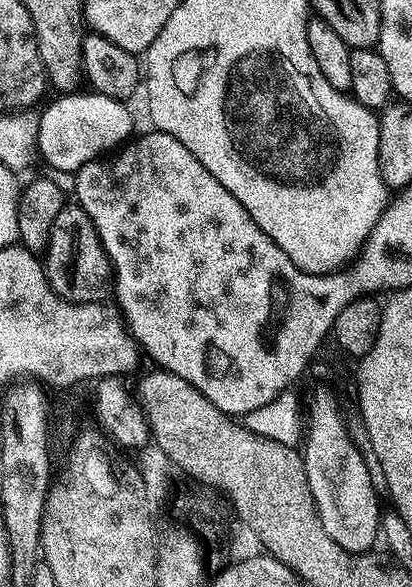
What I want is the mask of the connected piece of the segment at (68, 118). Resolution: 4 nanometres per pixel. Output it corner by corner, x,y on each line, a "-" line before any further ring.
73,90
68,94
61,94
58,100
44,105
45,113
40,113
38,122
37,152
53,168
61,172
76,174
87,162
104,157
112,153
118,146
124,145
130,139
129,131
133,128
133,116
125,109
126,105
120,100
104,96
92,90

